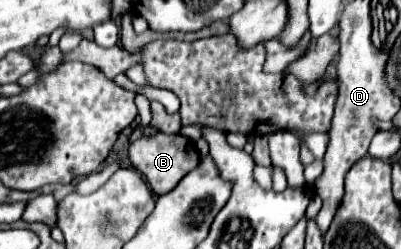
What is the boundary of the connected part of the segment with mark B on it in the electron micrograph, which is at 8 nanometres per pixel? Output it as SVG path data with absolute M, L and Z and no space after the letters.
M158 133L150 139L136 139L134 143L130 143L128 155L130 155L132 165L148 179L148 183L156 195L172 191L178 185L178 181L186 173L190 173L200 161L194 141L190 141L182 135L168 135L168 133Z

